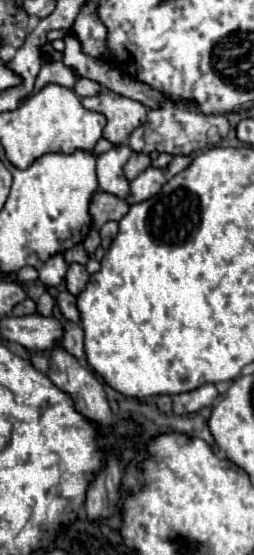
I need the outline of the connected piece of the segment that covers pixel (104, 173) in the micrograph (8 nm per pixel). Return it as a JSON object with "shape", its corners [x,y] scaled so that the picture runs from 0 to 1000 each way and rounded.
{"shape":[[[461,261],[421,276],[398,276],[382,286],[382,323],[390,341],[437,348],[453,355],[500,359],[516,351],[508,326],[484,315],[484,297],[516,283],[516,268],[500,261]]]}

